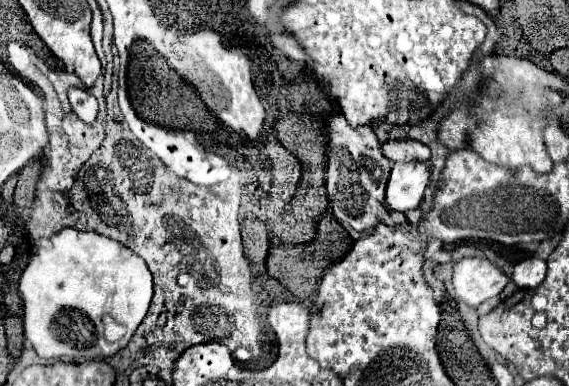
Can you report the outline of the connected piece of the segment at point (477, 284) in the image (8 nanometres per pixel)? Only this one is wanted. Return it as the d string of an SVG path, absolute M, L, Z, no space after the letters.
M481 256L461 258L453 266L455 292L473 308L489 298L499 296L509 280L511 278L495 262Z

